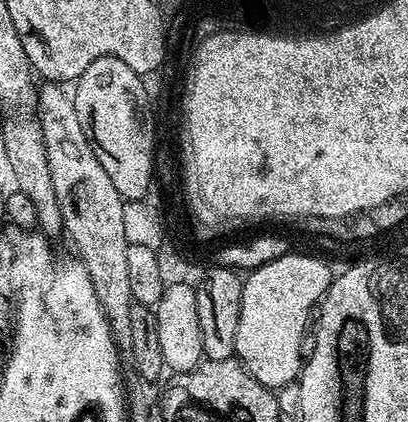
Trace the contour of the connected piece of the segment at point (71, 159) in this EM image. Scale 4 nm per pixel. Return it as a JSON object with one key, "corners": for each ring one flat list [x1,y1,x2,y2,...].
{"corners":[[42,81,36,89,36,111,49,158,50,178,62,206,64,231,73,240,79,259,89,271,89,278,93,278,93,288,111,323,115,343,127,350,131,346,129,310,133,301,126,265,129,242,125,234,125,201,89,145,78,121,74,99,62,88,56,81]]}

